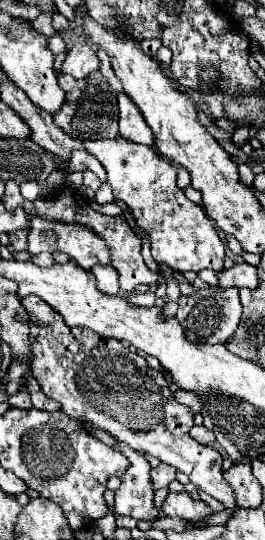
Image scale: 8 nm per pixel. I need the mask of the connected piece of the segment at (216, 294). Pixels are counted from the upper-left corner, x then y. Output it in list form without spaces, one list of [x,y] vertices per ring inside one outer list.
[[[197,290],[195,296],[191,298],[179,298],[179,310],[177,310],[177,320],[187,336],[189,342],[195,344],[225,344],[227,338],[235,332],[241,316],[241,302],[239,302],[239,290]]]

